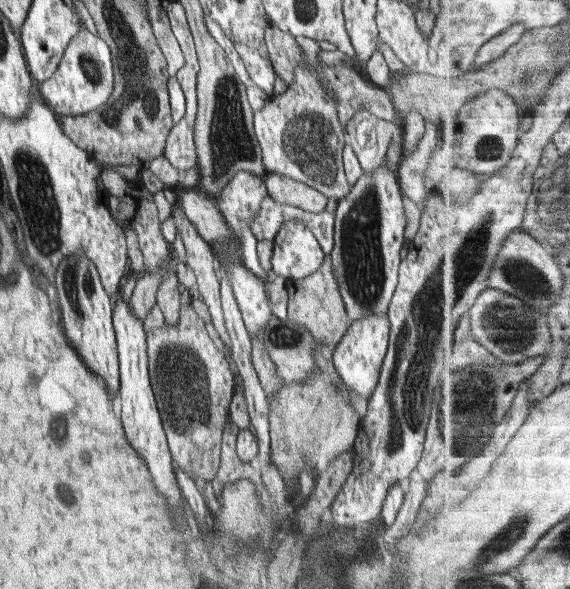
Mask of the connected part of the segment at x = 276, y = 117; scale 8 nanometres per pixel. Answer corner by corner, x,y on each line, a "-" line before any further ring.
297,35
295,42
305,61
296,65
293,84
277,97
269,95
265,105
254,113
254,132
261,146
264,168
267,173
290,177
327,197
341,200
353,188
347,181
342,160
347,133
337,116
337,100
321,86
321,72
318,71
321,47
315,39
303,35

